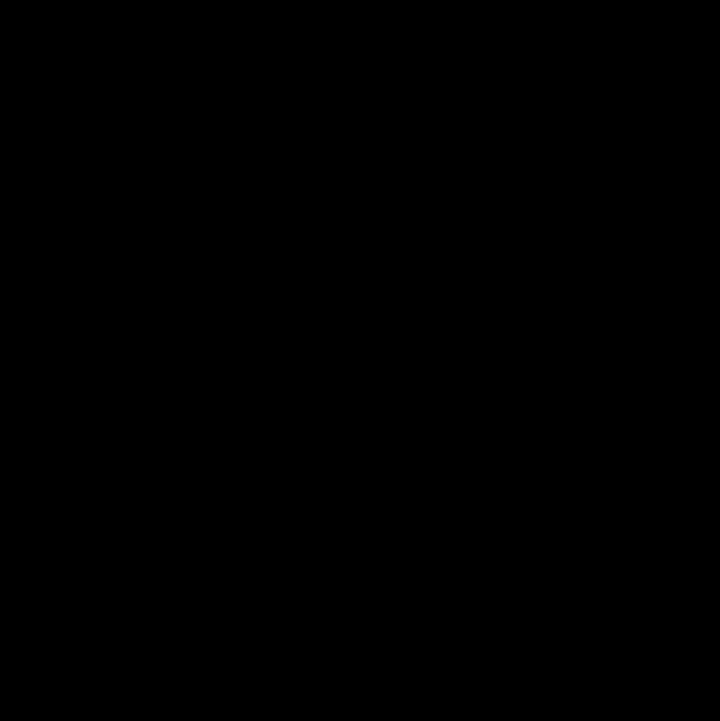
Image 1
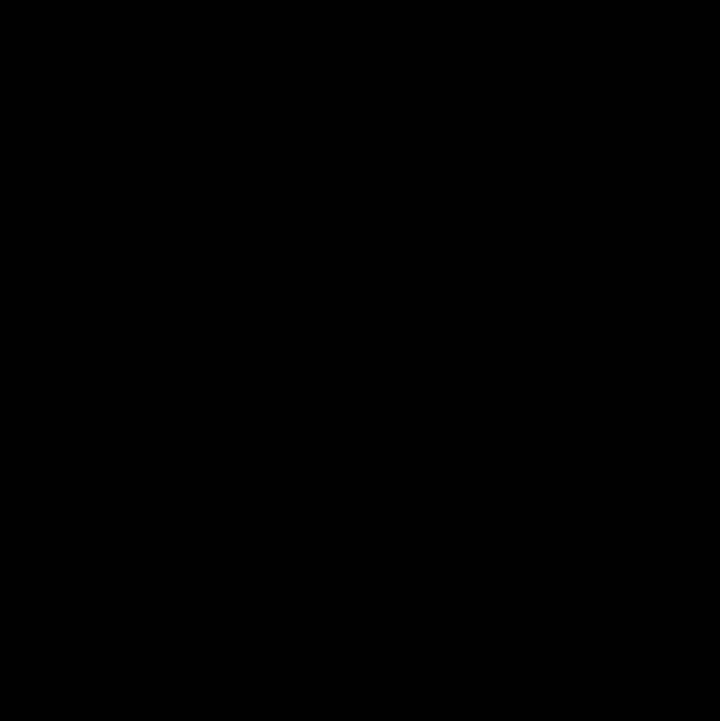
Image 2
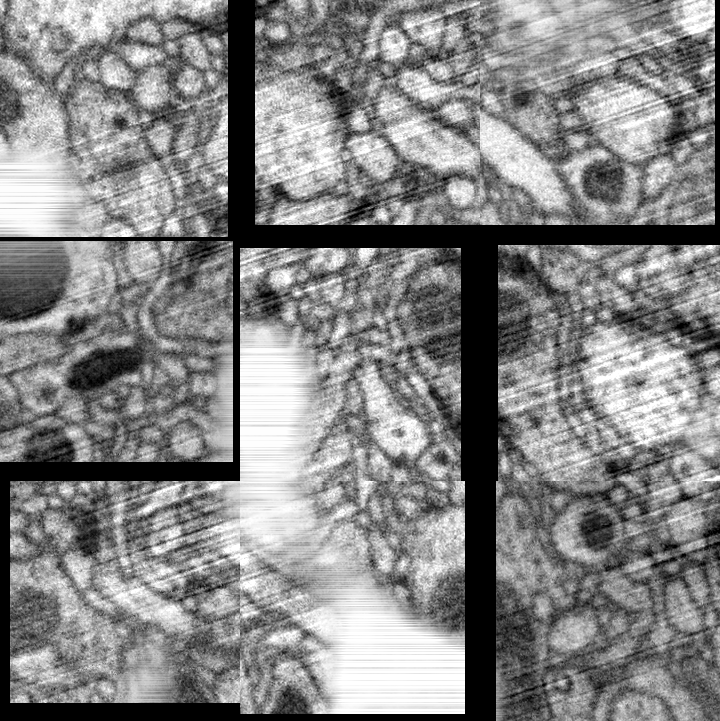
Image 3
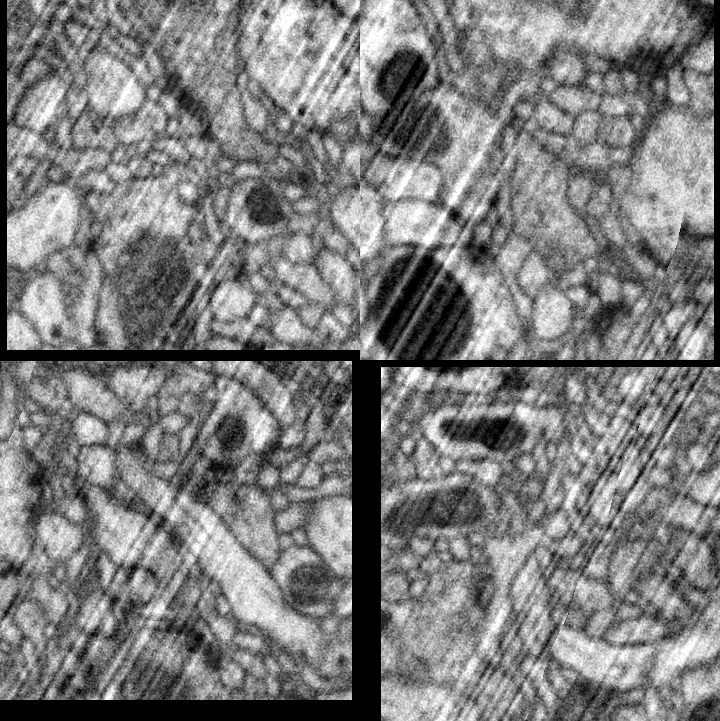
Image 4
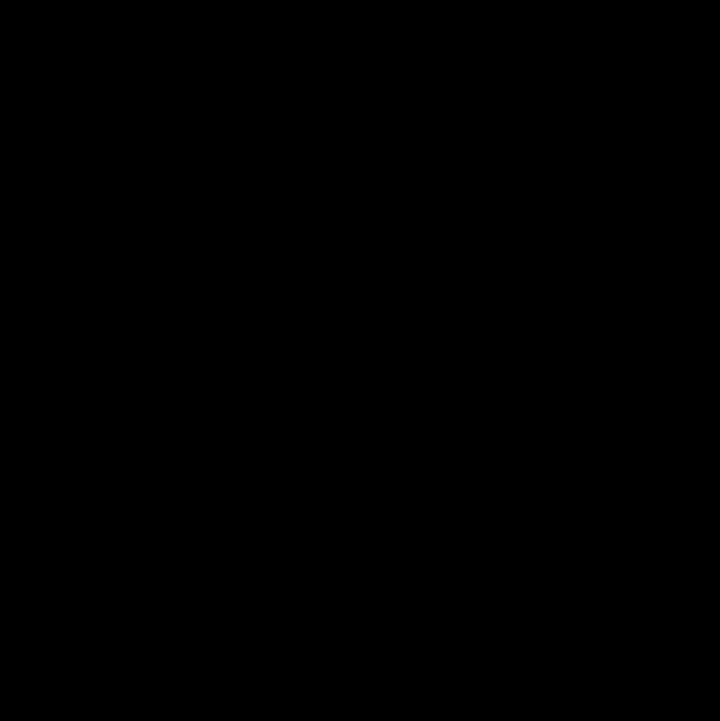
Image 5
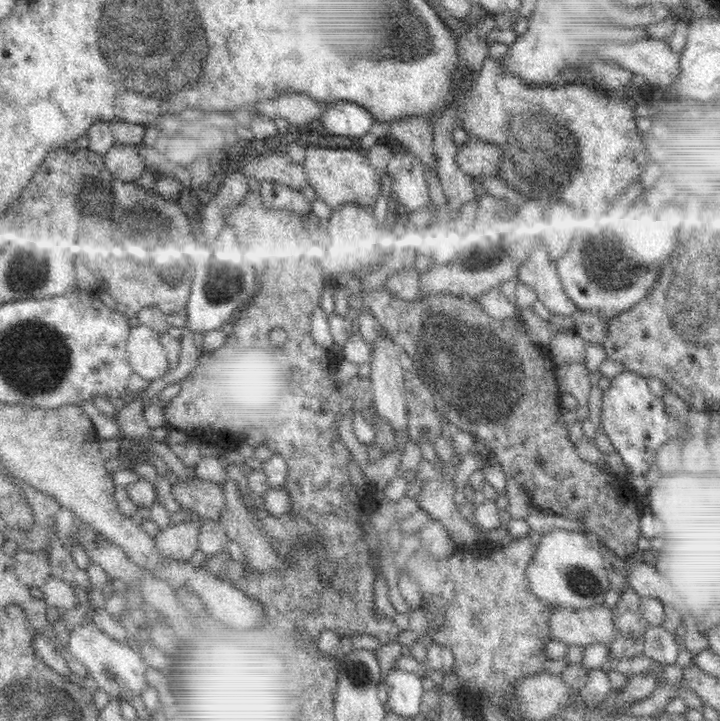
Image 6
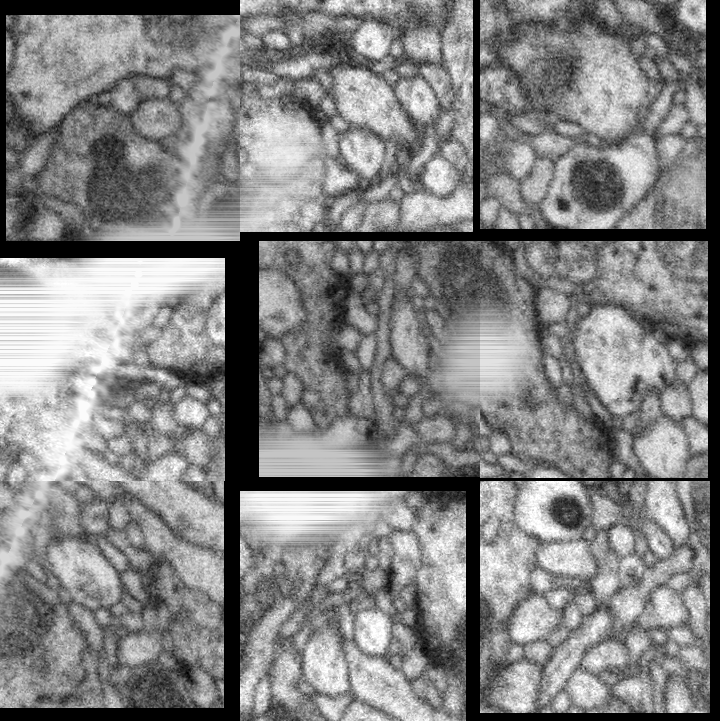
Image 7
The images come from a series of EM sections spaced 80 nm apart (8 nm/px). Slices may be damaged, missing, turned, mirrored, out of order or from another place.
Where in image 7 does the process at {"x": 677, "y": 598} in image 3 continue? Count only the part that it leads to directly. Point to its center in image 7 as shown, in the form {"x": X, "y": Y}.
{"x": 665, "y": 609}

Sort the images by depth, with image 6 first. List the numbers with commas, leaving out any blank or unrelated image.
6, 7, 3, 4

